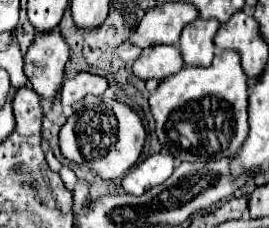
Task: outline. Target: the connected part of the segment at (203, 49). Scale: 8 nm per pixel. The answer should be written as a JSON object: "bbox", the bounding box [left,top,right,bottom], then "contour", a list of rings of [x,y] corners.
{"bbox":[179,20,219,66],"contour":[[[201,20],[187,24],[183,28],[183,34],[179,38],[181,54],[187,66],[209,66],[215,52],[215,32],[219,28],[219,22],[215,20]]]}

